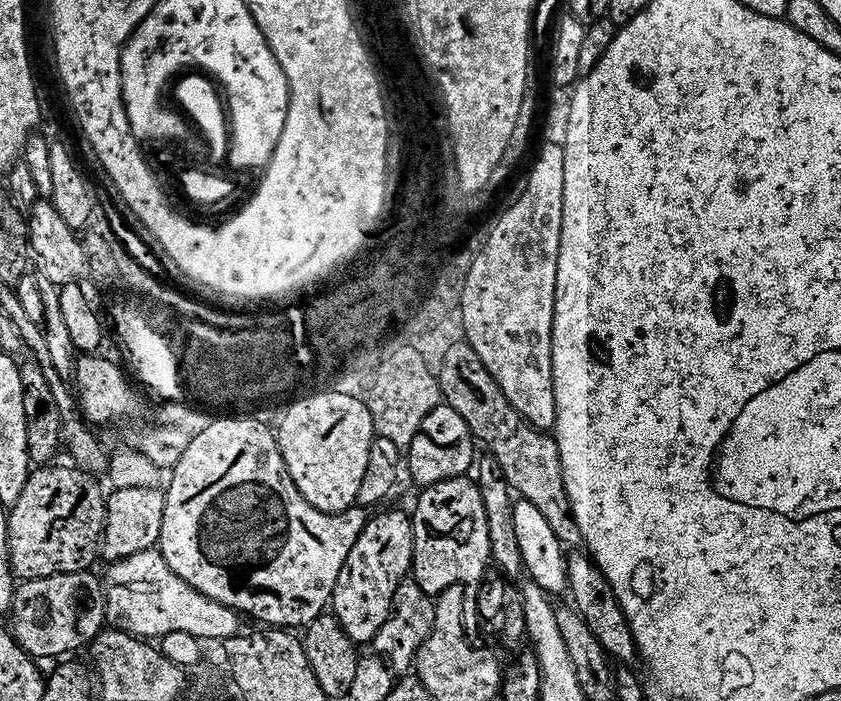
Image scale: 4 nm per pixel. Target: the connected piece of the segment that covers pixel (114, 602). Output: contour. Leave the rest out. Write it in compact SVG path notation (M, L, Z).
M158 550L136 553L108 565L108 572L102 576L103 603L108 604L107 622L113 629L127 632L139 638L172 636L181 632L193 636L193 641L217 638L220 641L232 639L242 632L241 613L224 604L206 598L194 586L190 586L162 558Z

